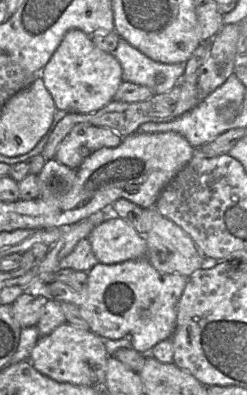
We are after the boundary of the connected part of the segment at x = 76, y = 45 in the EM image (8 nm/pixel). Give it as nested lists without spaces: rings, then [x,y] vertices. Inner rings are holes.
[[[71,29],[42,69],[40,76],[58,110],[67,113],[93,113],[114,100],[123,82],[123,70],[112,53],[99,49],[91,36]]]

